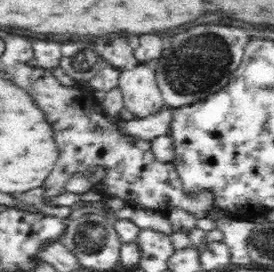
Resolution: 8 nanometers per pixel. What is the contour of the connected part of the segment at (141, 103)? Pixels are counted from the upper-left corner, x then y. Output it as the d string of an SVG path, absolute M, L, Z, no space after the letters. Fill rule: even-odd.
M140 60L134 69L119 71L118 86L124 96L123 104L135 118L156 113L166 104L156 84L155 71L150 69L148 62L149 60Z

